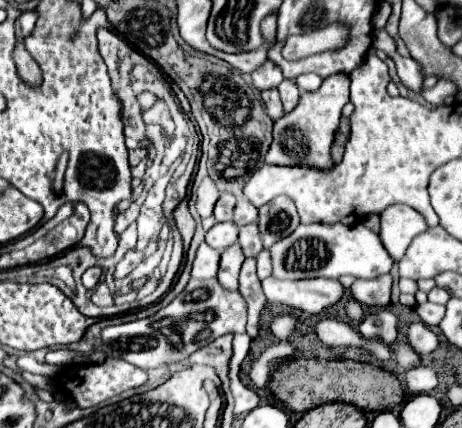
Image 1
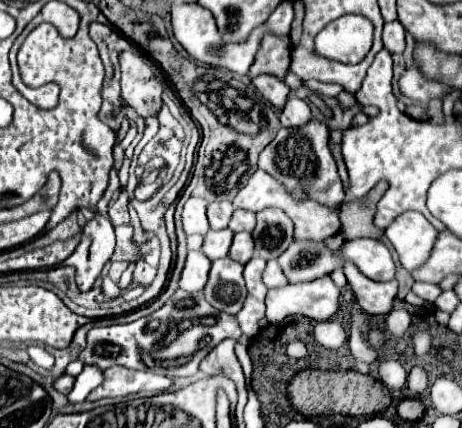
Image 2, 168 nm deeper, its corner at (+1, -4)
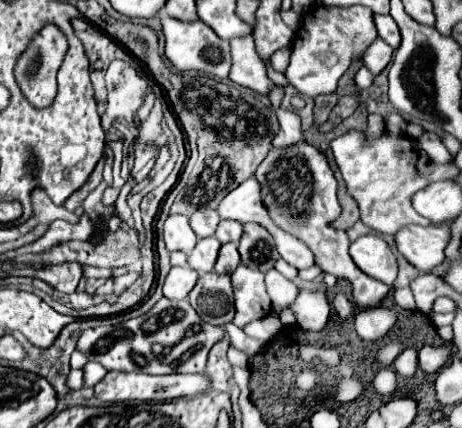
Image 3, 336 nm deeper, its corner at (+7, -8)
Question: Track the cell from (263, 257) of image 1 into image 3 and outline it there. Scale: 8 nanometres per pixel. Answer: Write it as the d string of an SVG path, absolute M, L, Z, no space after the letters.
M269 270L265 274L265 284L267 284L267 292L269 292L269 298L271 298L273 306L287 308L297 298L299 288L291 280L281 276L277 270Z

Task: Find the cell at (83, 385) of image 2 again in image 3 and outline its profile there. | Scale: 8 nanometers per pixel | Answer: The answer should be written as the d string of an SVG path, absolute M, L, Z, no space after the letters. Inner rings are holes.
M87 362L87 366L85 366L85 386L95 386L105 374L107 374L107 370L99 362ZM95 368L101 368L101 370L95 370Z

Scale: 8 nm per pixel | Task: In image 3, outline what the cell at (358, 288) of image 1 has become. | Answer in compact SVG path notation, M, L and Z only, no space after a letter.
M299 142L289 148L271 148L267 158L259 164L255 180L261 184L261 198L271 220L291 236L307 244L315 256L315 264L321 272L329 272L337 278L345 278L353 284L353 298L357 306L377 306L389 286L363 274L349 256L349 236L345 230L335 228L335 220L341 214L337 200L337 180L327 164L327 158L313 146Z

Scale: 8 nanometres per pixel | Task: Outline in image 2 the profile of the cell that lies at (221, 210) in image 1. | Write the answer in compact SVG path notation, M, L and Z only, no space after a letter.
M211 202L207 206L207 218L213 230L221 230L229 226L233 214L233 204L231 202Z

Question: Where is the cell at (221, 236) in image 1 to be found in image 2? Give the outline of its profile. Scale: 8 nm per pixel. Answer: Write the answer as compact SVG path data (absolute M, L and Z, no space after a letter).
M229 228L225 230L209 230L203 242L203 252L209 256L209 260L217 260L217 258L225 258L229 252L233 240L233 232Z

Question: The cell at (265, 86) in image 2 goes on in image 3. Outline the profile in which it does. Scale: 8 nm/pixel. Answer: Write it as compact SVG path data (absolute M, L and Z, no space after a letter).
M249 34L249 36L241 36L241 38L233 38L233 40L229 40L229 44L231 44L229 80L267 96L275 84L269 80L263 60L257 58L253 36Z

